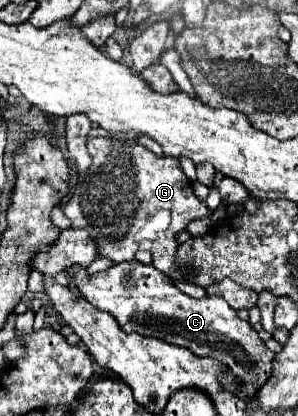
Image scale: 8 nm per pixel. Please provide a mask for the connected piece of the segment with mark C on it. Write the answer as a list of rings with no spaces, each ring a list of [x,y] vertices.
[[[137,260],[121,262],[95,274],[81,264],[69,266],[63,272],[69,274],[69,282],[79,288],[85,300],[99,310],[111,312],[127,334],[137,332],[141,336],[159,338],[187,348],[201,358],[217,358],[227,366],[227,370],[219,374],[219,382],[227,392],[249,398],[271,378],[275,354],[265,346],[251,322],[239,318],[239,314],[223,298],[191,298],[177,288],[173,278],[155,270],[155,266]]]

